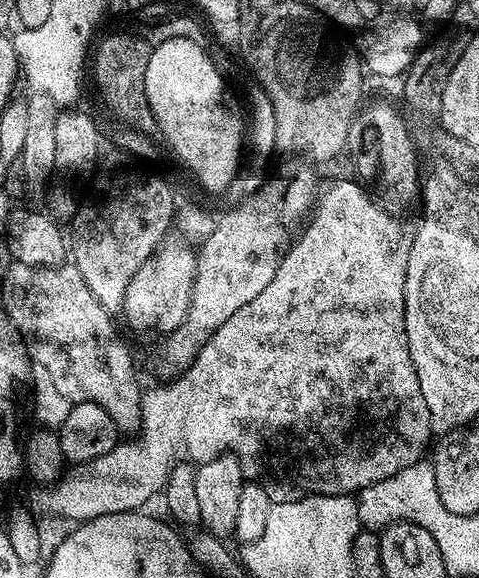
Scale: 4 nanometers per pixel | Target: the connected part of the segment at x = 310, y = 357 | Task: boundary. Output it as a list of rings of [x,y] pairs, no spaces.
[[[350,180],[339,181],[327,190],[322,190],[309,220],[283,254],[277,267],[277,275],[273,275],[273,280],[265,286],[265,291],[261,291],[257,299],[245,303],[245,307],[233,311],[233,315],[229,315],[229,319],[225,319],[225,323],[221,323],[221,327],[213,331],[209,343],[201,347],[197,359],[193,359],[193,363],[184,373],[178,374],[170,383],[159,383],[163,385],[157,386],[156,389],[147,389],[143,393],[137,436],[134,439],[120,440],[113,447],[113,451],[97,459],[89,459],[80,465],[72,464],[54,485],[38,490],[39,494],[35,497],[36,506],[34,505],[36,510],[44,509],[55,517],[64,517],[65,520],[71,521],[70,523],[82,523],[105,515],[142,510],[147,507],[143,505],[149,504],[155,496],[158,498],[164,492],[170,471],[177,464],[175,445],[183,445],[184,451],[187,452],[186,460],[196,466],[204,465],[214,457],[231,453],[238,459],[244,478],[248,482],[265,487],[273,503],[321,495],[355,495],[359,490],[373,483],[381,483],[381,479],[389,479],[389,475],[397,475],[397,471],[405,471],[405,467],[424,460],[433,441],[429,407],[425,407],[425,395],[421,395],[421,383],[417,383],[417,371],[413,371],[409,339],[405,335],[405,275],[413,233],[395,218],[398,216],[394,212],[384,209],[358,180]]]

